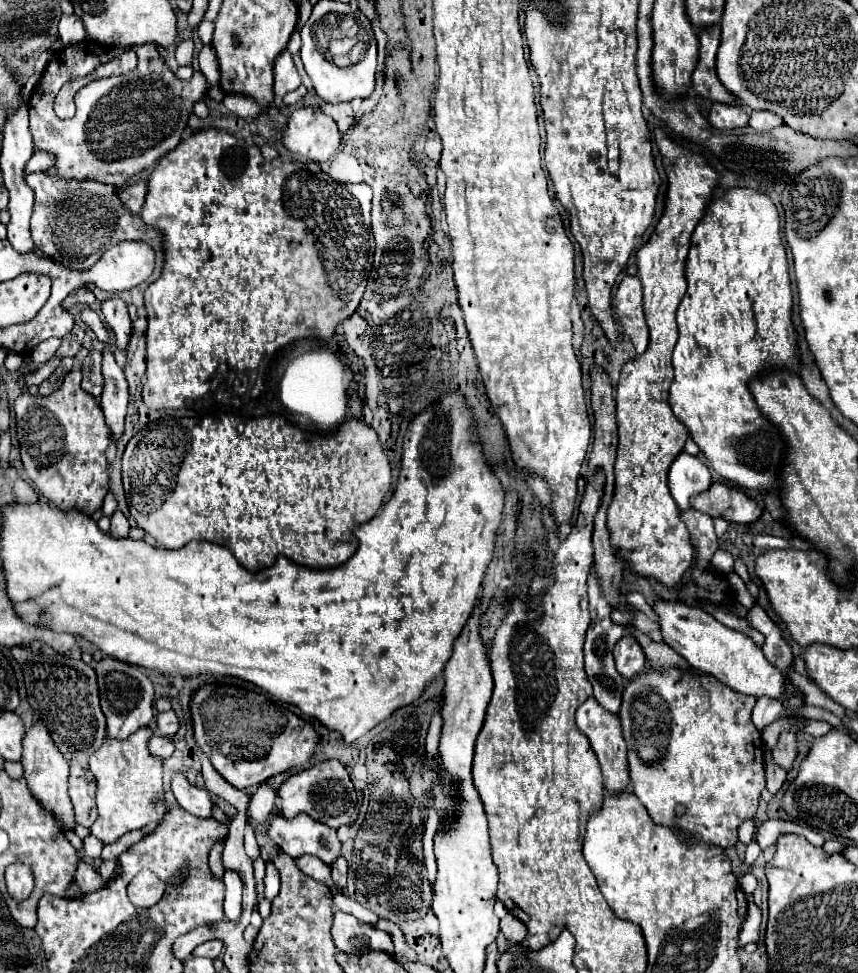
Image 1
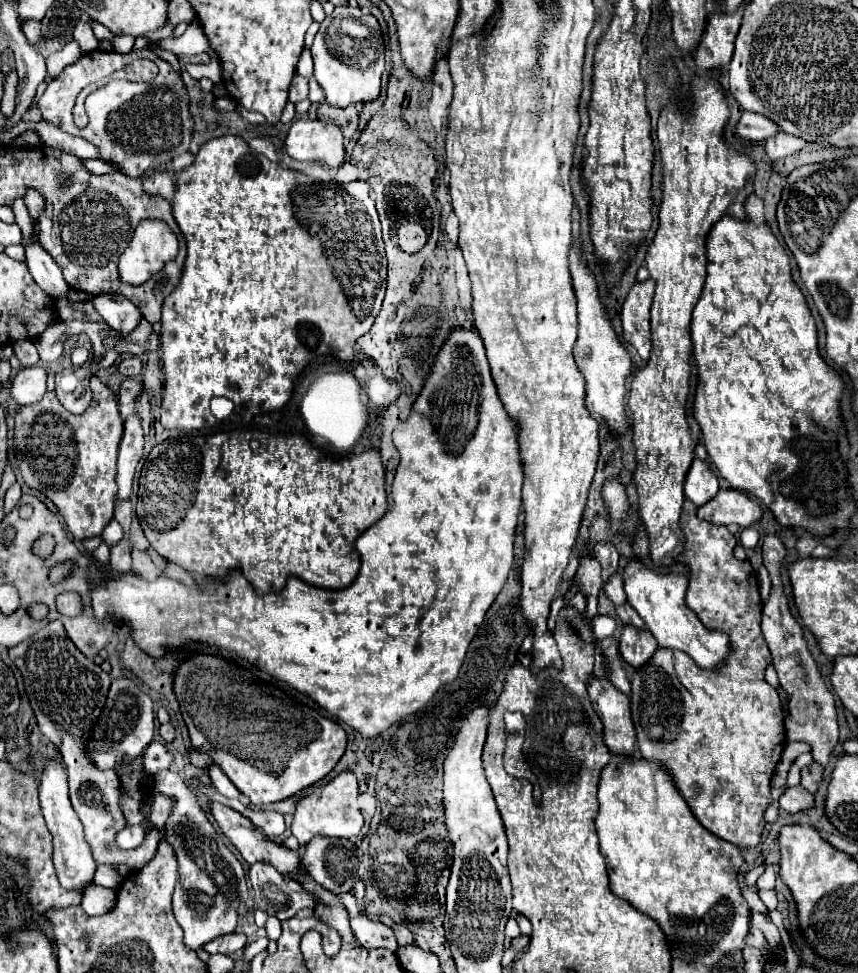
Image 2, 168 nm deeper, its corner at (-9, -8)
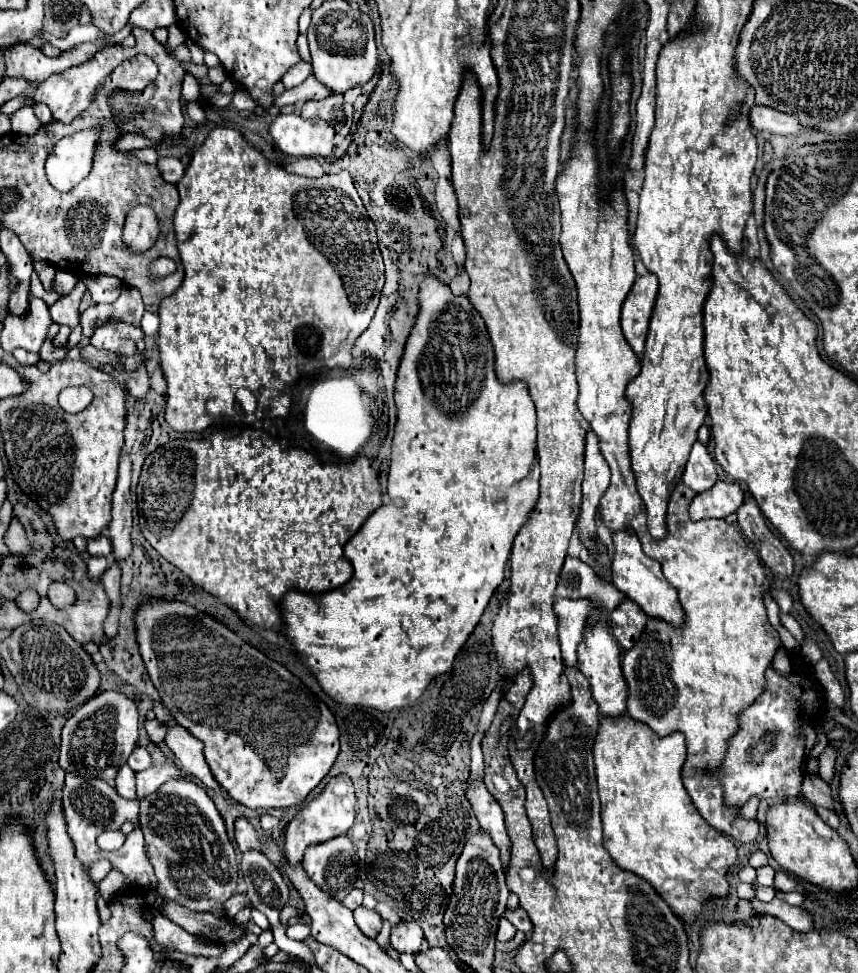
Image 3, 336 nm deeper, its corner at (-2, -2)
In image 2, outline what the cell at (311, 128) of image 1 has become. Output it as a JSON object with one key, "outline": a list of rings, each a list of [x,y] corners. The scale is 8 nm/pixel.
{"outline":[[[296,119],[286,137],[286,153],[296,161],[338,167],[346,157],[342,141],[342,131],[336,125],[318,119]]]}

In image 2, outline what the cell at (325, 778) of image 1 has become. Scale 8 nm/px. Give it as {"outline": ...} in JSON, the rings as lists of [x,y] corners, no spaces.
{"outline":[[[346,771],[336,775],[332,781],[326,785],[320,785],[312,789],[306,797],[298,799],[294,821],[292,821],[292,835],[300,841],[300,845],[306,845],[312,837],[322,835],[322,837],[356,837],[364,825],[362,811],[358,807],[358,781],[354,773]]]}

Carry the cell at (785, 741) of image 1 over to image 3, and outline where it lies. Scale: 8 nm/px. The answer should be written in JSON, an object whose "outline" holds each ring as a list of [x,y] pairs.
{"outline":[[[805,775],[801,793],[813,805],[819,805],[819,807],[825,807],[825,809],[835,809],[835,801],[831,797],[829,785],[817,775]]]}

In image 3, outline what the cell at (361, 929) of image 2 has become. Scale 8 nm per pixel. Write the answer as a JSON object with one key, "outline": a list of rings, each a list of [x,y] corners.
{"outline":[[[357,907],[353,911],[355,915],[355,923],[357,927],[371,939],[375,939],[381,931],[381,917],[377,911],[371,911],[371,909],[365,909],[365,907]]]}

